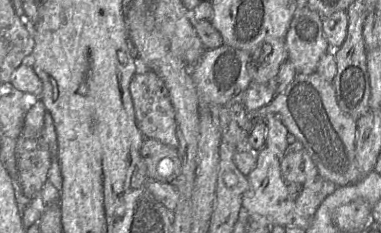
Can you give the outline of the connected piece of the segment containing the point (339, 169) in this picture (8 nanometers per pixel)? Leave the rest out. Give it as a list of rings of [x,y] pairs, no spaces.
[[[297,73],[287,88],[276,95],[272,102],[258,110],[247,112],[246,130],[267,118],[278,118],[303,144],[315,163],[318,176],[333,182],[337,187],[355,183],[360,172],[355,159],[357,120],[344,112],[338,105],[334,84],[320,76]]]

